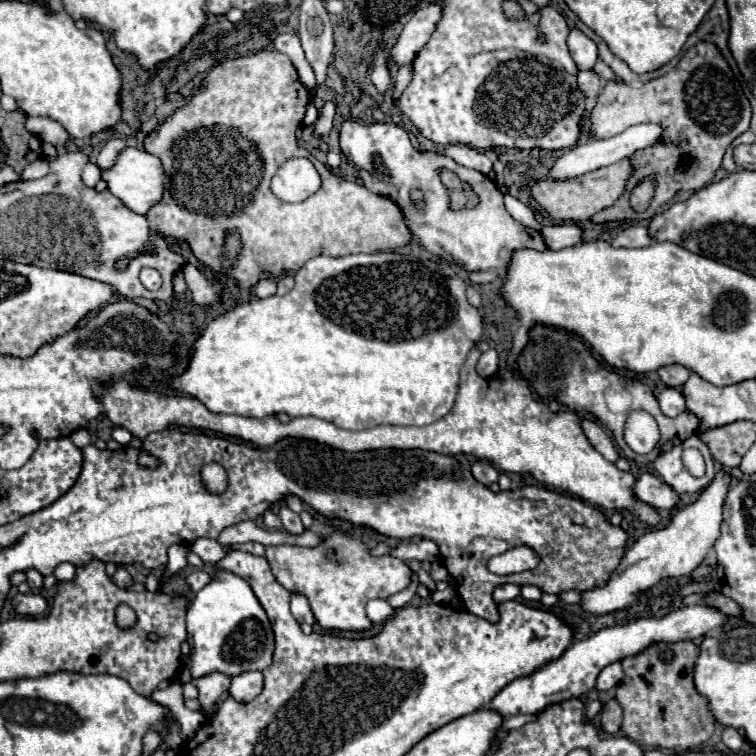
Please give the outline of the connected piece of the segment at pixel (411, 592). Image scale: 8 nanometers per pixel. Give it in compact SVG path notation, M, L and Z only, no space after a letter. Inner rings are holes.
M412 573L412 582L408 588L398 594L390 596L387 601L394 608L399 609L406 606L416 594L420 582L416 574Z

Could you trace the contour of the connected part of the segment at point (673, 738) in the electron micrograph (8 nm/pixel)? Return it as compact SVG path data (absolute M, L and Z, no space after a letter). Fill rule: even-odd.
M656 642L644 652L622 660L624 678L616 690L616 700L624 708L622 732L640 744L666 750L692 750L714 732L714 718L708 714L704 698L692 686L692 666L698 646L692 642Z

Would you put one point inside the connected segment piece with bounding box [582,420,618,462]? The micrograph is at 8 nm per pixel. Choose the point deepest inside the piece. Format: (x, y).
(598, 438)

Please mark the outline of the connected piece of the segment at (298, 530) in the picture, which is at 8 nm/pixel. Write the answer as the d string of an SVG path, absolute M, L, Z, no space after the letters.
M282 506L280 508L280 520L284 524L284 530L290 532L290 534L294 534L294 536L300 536L304 532L304 526L300 522L300 516L294 514L288 506Z

